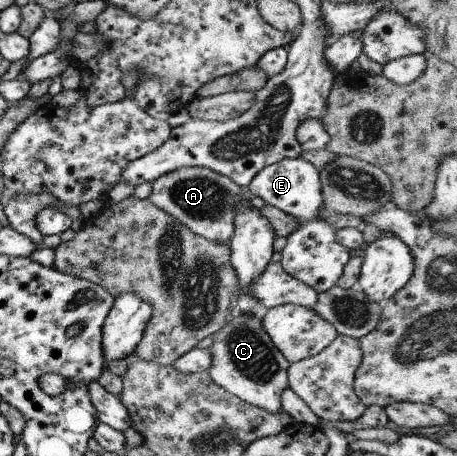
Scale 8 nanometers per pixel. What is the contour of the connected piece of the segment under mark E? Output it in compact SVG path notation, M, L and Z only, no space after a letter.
M282 158L280 162L262 167L245 190L248 196L258 196L266 205L282 210L296 222L295 229L285 236L286 242L279 251L280 266L288 276L321 293L334 286L340 278L349 259L349 250L336 242L334 228L330 228L327 221L318 174L319 171L303 158Z

